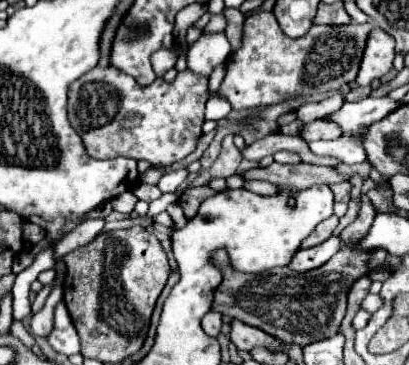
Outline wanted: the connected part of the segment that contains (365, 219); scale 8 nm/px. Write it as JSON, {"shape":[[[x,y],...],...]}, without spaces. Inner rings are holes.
{"shape":[[[364,196],[358,218],[340,232],[342,248],[338,250],[338,254],[332,260],[328,260],[324,266],[312,272],[306,272],[306,274],[314,274],[312,276],[314,280],[304,278],[306,274],[302,272],[298,272],[298,278],[294,278],[288,272],[284,272],[284,268],[266,270],[254,278],[248,278],[248,274],[232,268],[228,254],[224,254],[222,248],[216,250],[214,262],[218,264],[218,268],[222,268],[224,280],[218,286],[218,292],[214,294],[212,310],[230,318],[238,318],[250,326],[258,326],[260,330],[268,332],[272,338],[284,344],[298,344],[300,348],[312,342],[320,342],[320,340],[336,336],[340,322],[346,314],[346,300],[348,300],[348,292],[352,284],[360,276],[368,274],[368,260],[370,260],[372,250],[356,252],[356,244],[368,234],[374,218],[376,218],[376,212],[370,200]],[[246,290],[258,290],[258,298],[246,298]]]}

